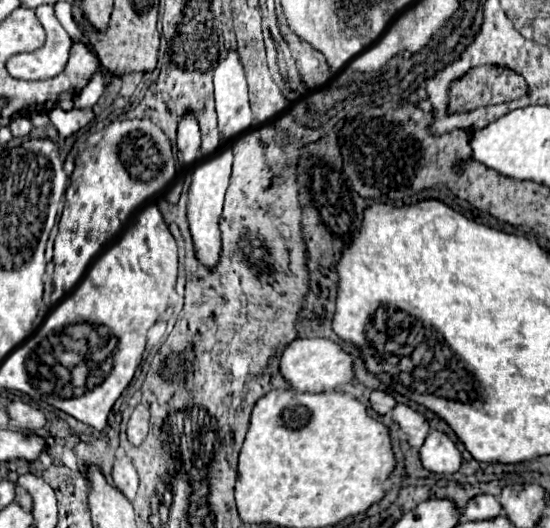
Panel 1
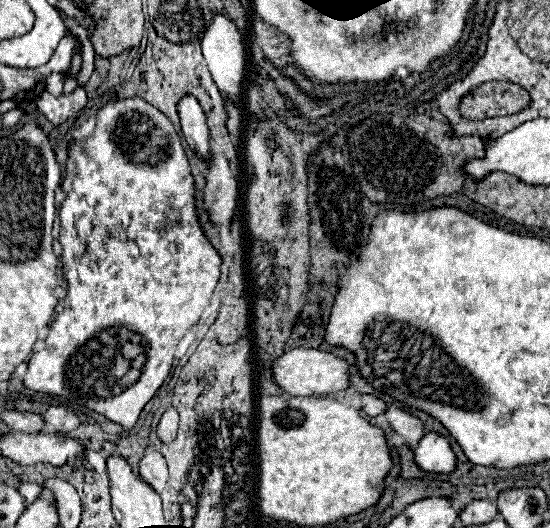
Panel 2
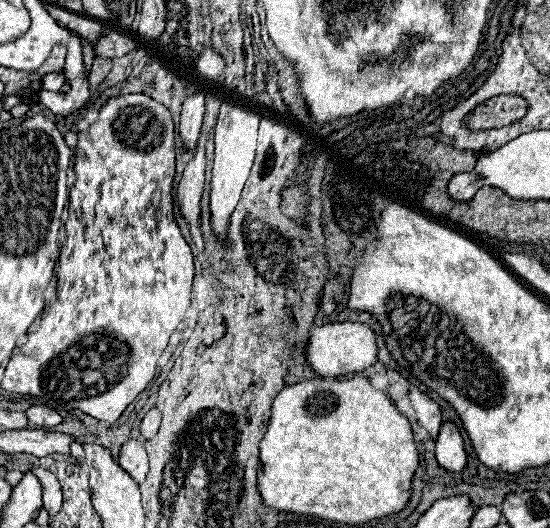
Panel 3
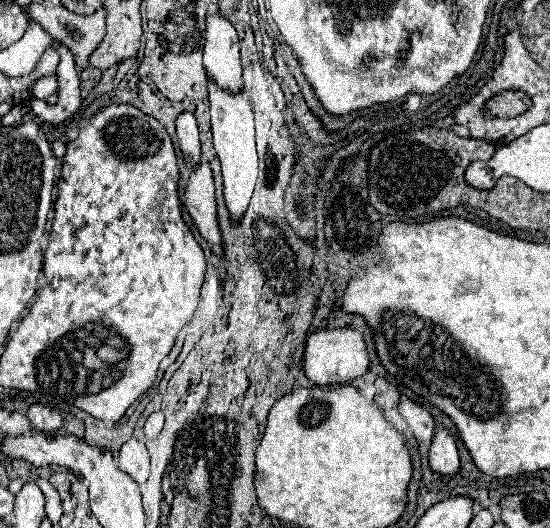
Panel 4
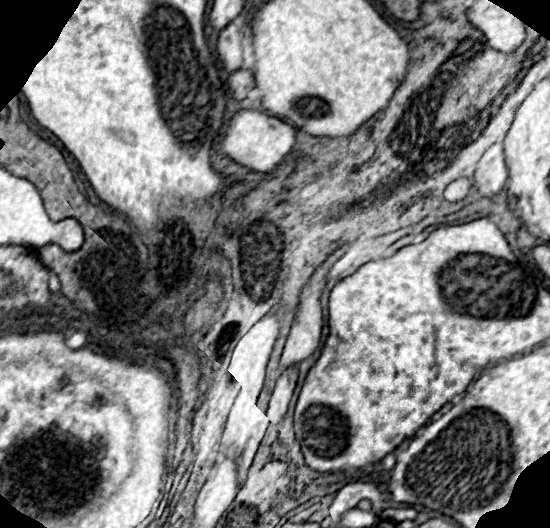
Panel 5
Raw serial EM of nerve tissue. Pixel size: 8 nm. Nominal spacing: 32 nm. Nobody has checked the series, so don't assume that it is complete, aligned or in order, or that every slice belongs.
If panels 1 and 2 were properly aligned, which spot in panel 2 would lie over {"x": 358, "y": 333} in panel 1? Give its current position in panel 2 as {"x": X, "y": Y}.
{"x": 347, "y": 343}

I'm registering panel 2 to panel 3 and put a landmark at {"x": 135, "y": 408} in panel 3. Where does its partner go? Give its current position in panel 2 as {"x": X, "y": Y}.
{"x": 153, "y": 407}

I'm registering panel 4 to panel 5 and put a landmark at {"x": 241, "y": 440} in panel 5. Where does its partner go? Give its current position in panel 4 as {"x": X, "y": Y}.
{"x": 229, "y": 101}

